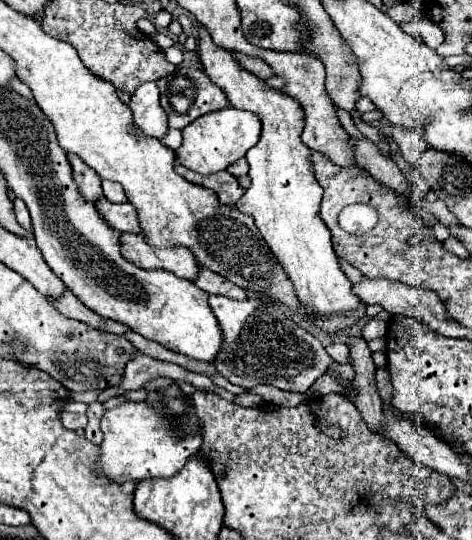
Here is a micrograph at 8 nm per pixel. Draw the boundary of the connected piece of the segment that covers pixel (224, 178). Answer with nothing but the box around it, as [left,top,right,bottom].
[175,164,243,204]

